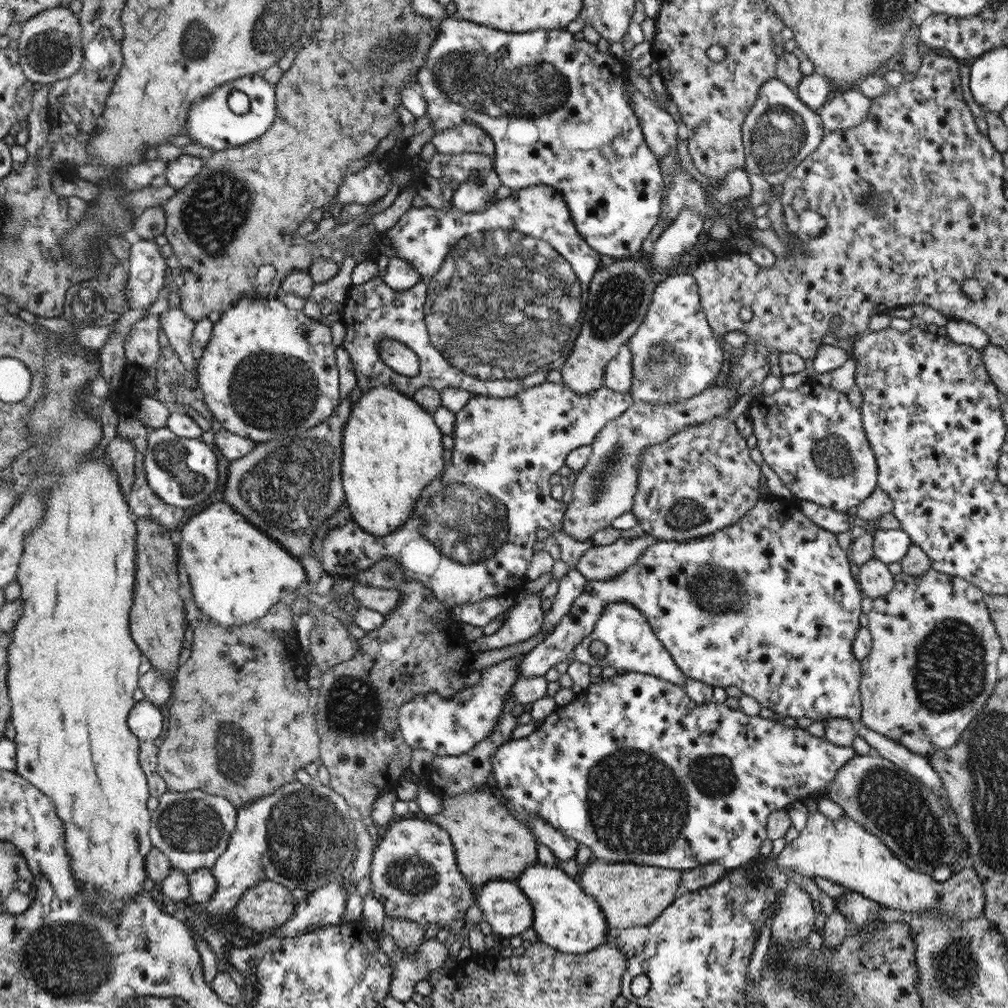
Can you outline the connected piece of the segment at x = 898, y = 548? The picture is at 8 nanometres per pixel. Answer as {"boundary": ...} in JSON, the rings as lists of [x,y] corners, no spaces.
{"boundary":[[[874,528],[873,558],[881,560],[884,564],[892,564],[908,552],[913,544],[910,536],[901,528],[898,530],[882,530]]]}

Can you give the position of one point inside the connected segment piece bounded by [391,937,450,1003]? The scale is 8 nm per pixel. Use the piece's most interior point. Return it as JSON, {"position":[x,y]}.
{"position":[410,968]}

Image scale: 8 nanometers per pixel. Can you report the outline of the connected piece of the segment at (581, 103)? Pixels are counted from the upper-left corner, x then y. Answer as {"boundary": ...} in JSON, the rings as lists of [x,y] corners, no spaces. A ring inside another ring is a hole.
{"boundary":[[[448,18],[439,25],[439,34],[436,35],[435,42],[428,51],[427,59],[423,67],[417,72],[416,82],[422,89],[422,98],[426,101],[426,116],[430,118],[431,126],[436,133],[449,130],[459,124],[476,124],[483,128],[493,140],[496,152],[494,152],[495,173],[499,176],[501,184],[508,186],[511,190],[521,190],[545,184],[555,188],[567,201],[567,207],[571,211],[571,219],[574,220],[576,230],[580,236],[587,241],[596,252],[613,259],[629,258],[630,254],[640,250],[642,240],[650,230],[656,226],[660,218],[660,208],[662,206],[662,196],[664,192],[664,180],[656,162],[656,156],[651,152],[651,148],[644,142],[642,136],[643,127],[639,123],[639,117],[635,115],[634,108],[631,107],[631,94],[624,92],[624,67],[620,74],[620,62],[616,56],[602,54],[598,51],[596,44],[588,41],[576,40],[574,35],[567,29],[538,29],[530,32],[504,32],[496,30],[483,24],[466,21],[459,18]]]}

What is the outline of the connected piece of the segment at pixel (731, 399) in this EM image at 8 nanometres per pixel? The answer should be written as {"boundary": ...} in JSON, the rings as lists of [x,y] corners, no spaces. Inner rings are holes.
{"boundary":[[[723,376],[715,388],[708,388],[685,402],[633,402],[631,408],[619,419],[608,423],[590,445],[592,454],[577,473],[576,482],[571,485],[572,501],[568,503],[567,514],[561,522],[562,530],[577,541],[588,541],[593,540],[598,532],[611,527],[619,515],[630,511],[635,504],[636,492],[639,490],[641,456],[645,454],[645,450],[668,440],[686,427],[727,416],[728,409],[732,409],[736,402],[736,390],[726,384]]]}

